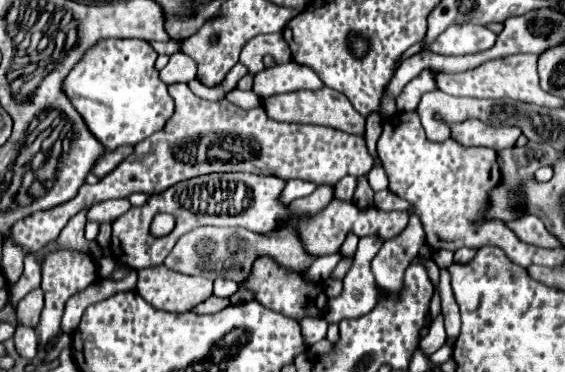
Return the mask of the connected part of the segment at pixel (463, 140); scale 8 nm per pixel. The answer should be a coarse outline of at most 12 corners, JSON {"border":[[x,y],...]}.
{"border":[[478,119],[454,123],[462,147],[514,147],[518,127],[492,127]]}

